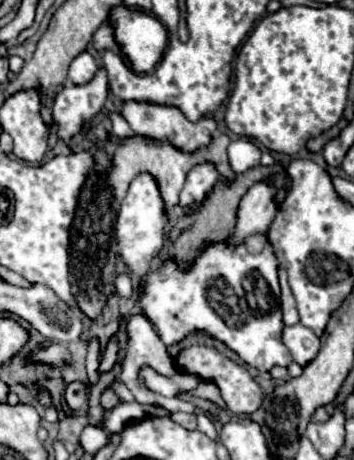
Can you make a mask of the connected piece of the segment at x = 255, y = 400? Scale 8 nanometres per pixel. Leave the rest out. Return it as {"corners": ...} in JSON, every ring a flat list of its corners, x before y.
{"corners":[[191,346,191,348,185,348,185,350,177,356,177,366,179,366,181,372,193,372,193,374,199,374,203,380,215,382,215,384,221,388,223,400,227,402,229,410,235,412,235,414,241,414,241,412,251,414,251,412,255,412,255,410,259,408,259,404,261,404,261,398,263,398,261,386,249,376,249,372,247,372,243,366,231,362,229,358,221,356,219,352,215,352,215,350,207,348,207,346]]}

